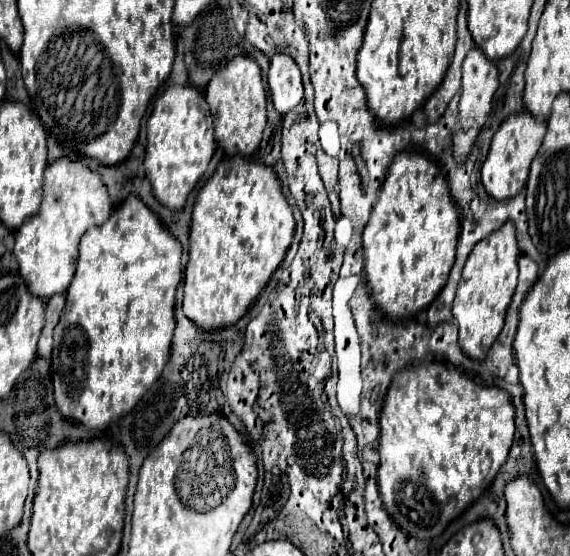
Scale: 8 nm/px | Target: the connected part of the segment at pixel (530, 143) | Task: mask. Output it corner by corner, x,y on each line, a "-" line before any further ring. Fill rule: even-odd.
524,111
520,115
510,115
500,125
500,129
496,131
496,135
492,139
486,163
482,165
482,185
490,199
504,201
504,199
516,197
526,187
530,163
536,157
536,153
544,141
544,135
546,135
546,123
538,123
528,111

